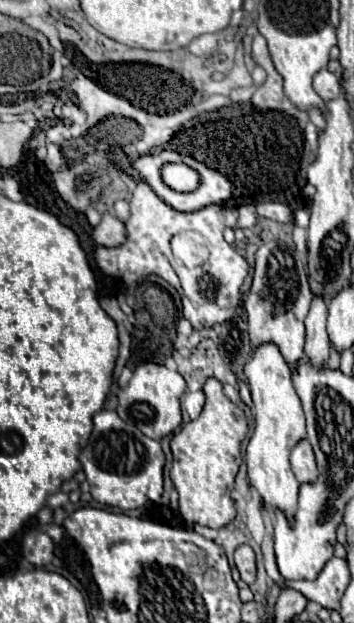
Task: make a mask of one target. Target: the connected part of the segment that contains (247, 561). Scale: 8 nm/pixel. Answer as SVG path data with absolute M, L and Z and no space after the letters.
M242 545L236 549L234 553L234 565L240 571L240 577L244 583L254 583L256 581L256 559L254 559L254 551L248 545Z

